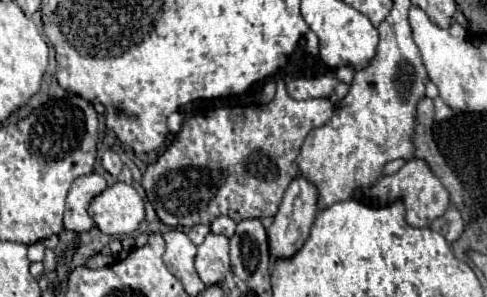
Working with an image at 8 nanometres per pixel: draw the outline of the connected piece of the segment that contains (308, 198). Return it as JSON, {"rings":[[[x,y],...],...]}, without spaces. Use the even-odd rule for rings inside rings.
{"rings":[[[295,178],[283,196],[283,202],[279,206],[279,212],[273,218],[271,228],[267,230],[271,256],[275,256],[277,260],[279,258],[291,258],[297,252],[297,248],[301,248],[301,244],[307,240],[309,228],[315,220],[315,214],[317,214],[317,190],[313,188],[313,184],[309,180]]]}

